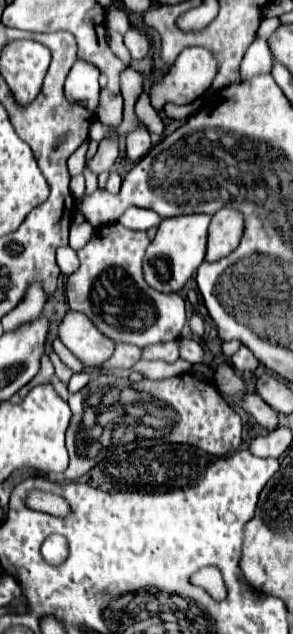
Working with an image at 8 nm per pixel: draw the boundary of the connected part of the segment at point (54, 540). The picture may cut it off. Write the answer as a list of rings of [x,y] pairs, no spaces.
[[[54,534],[54,536],[48,536],[42,544],[42,556],[48,564],[62,564],[66,558],[68,558],[68,542],[64,536],[60,534]]]

